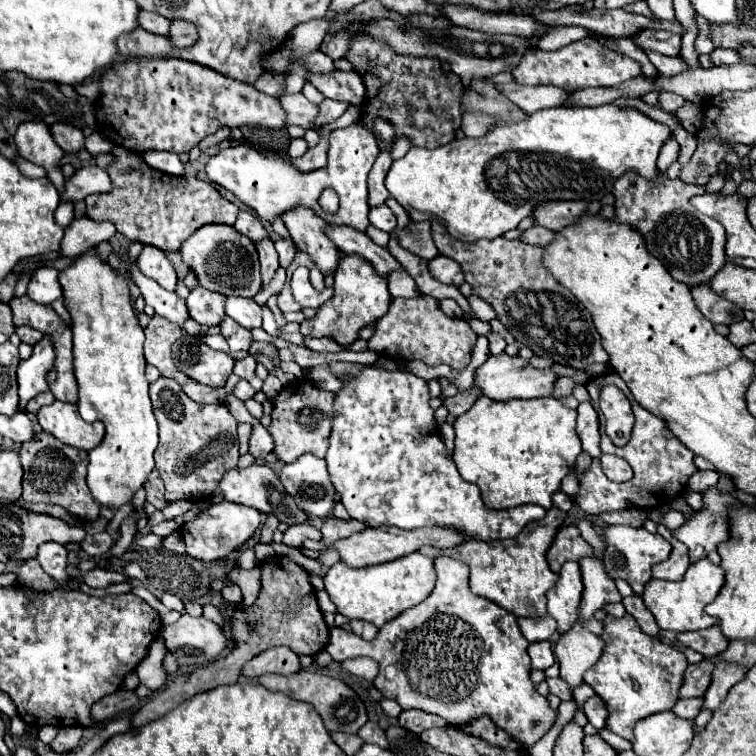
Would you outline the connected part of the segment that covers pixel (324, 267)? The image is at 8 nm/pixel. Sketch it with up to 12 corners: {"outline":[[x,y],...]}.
{"outline":[[297,206],[281,214],[297,250],[321,268],[337,270],[337,246],[323,218]]}

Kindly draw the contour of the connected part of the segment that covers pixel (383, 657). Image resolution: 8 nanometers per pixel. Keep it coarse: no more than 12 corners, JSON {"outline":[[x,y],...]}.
{"outline":[[441,556],[421,604],[337,662],[373,658],[403,710],[487,714],[533,746],[555,714],[515,614]]}

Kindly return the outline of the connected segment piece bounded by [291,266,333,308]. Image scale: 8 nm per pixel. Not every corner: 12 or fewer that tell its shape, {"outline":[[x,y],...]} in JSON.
{"outline":[[307,267],[297,268],[291,292],[301,308],[319,308],[331,288],[317,292]]}

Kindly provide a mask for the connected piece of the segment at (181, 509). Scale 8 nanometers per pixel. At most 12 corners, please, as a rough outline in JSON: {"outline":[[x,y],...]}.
{"outline":[[171,502],[161,512],[165,520],[183,516],[193,502]]}

